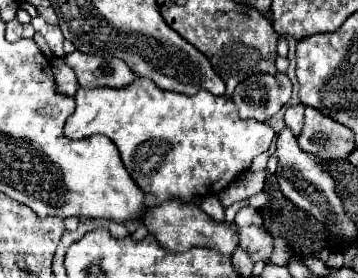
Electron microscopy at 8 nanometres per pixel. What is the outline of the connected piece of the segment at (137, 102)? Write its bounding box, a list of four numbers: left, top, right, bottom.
[64,78,274,206]

